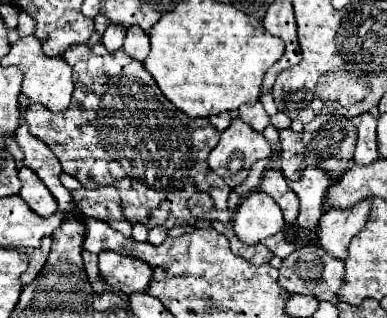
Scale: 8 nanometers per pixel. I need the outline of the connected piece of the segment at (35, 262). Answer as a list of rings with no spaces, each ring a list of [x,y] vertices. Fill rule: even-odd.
[[[45,237],[45,239],[41,241],[41,247],[37,247],[37,249],[27,249],[27,251],[25,251],[27,257],[29,257],[29,269],[21,275],[21,285],[23,285],[23,287],[27,287],[27,285],[39,275],[39,271],[43,269],[45,261],[47,261],[47,257],[49,257],[51,241],[53,241],[51,237]]]

